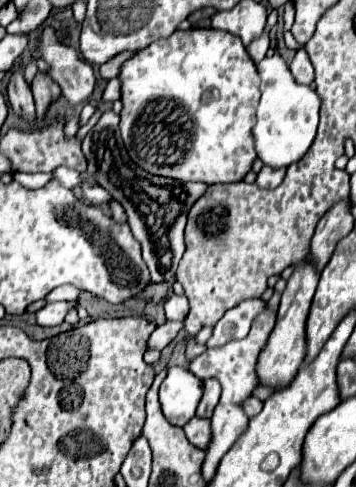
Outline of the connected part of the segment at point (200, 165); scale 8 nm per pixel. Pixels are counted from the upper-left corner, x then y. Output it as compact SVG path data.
M189 28L189 30L175 30L173 36L169 38L161 38L153 44L149 44L147 48L135 52L129 60L123 62L121 70L119 70L119 80L121 80L121 102L123 102L123 110L121 110L121 136L125 142L125 148L131 156L131 160L141 166L143 170L157 174L157 176L167 176L167 178L175 178L181 182L205 182L205 184L225 184L225 182L237 182L243 180L243 174L247 174L251 170L253 160L257 158L255 150L253 150L253 138L251 138L251 128L255 126L255 110L257 110L257 102L259 102L259 78L257 78L257 68L255 62L251 60L251 56L247 54L243 42L239 36L231 34L231 32L221 32L215 28Z

